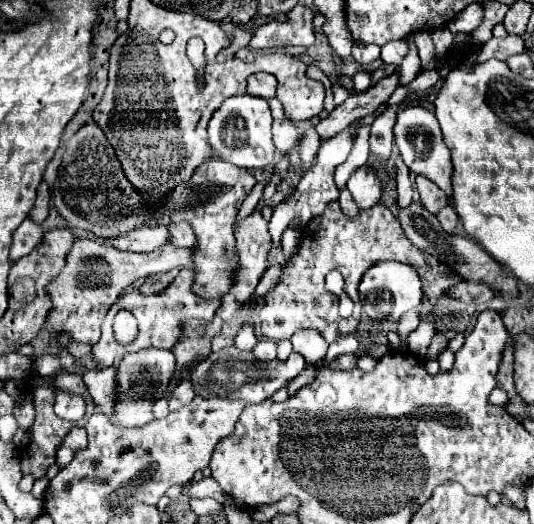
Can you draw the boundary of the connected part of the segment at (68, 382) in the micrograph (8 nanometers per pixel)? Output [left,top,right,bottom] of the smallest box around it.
[57,375,95,425]

